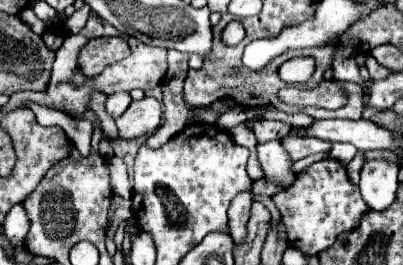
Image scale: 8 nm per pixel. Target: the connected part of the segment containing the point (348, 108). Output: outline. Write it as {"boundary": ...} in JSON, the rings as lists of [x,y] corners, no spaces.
{"boundary":[[[341,83],[345,91],[349,91],[349,105],[345,105],[339,111],[331,111],[331,119],[359,119],[363,113],[363,101],[361,101],[361,87],[355,83]]]}

